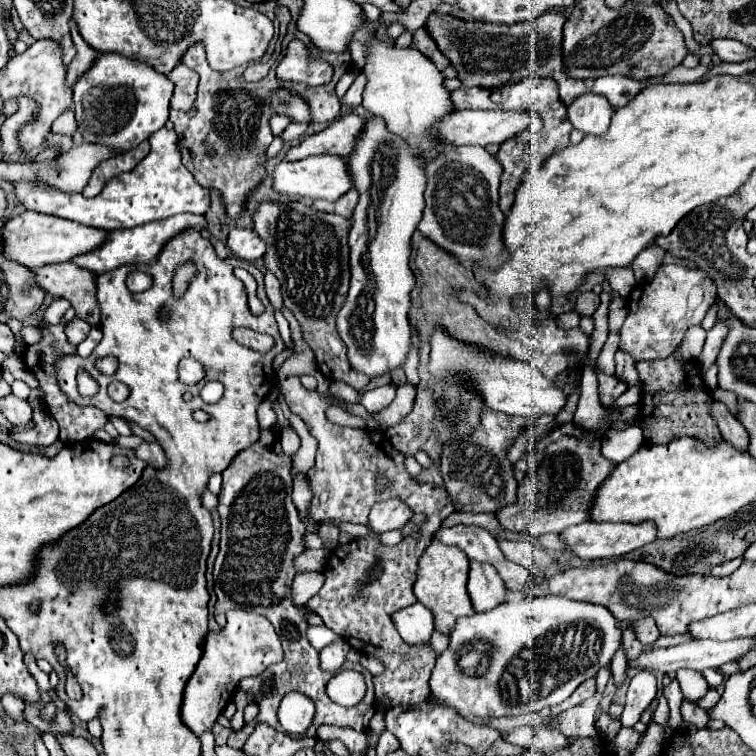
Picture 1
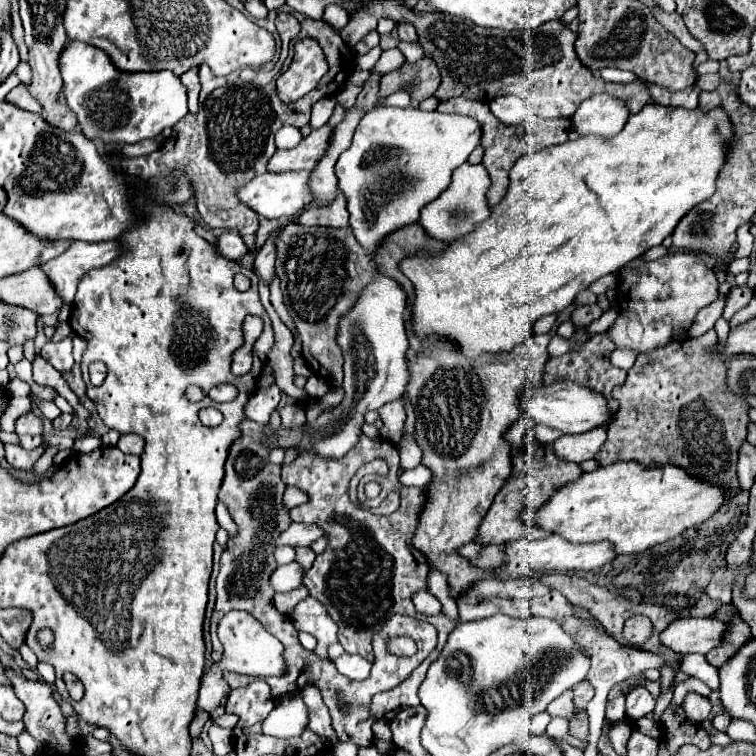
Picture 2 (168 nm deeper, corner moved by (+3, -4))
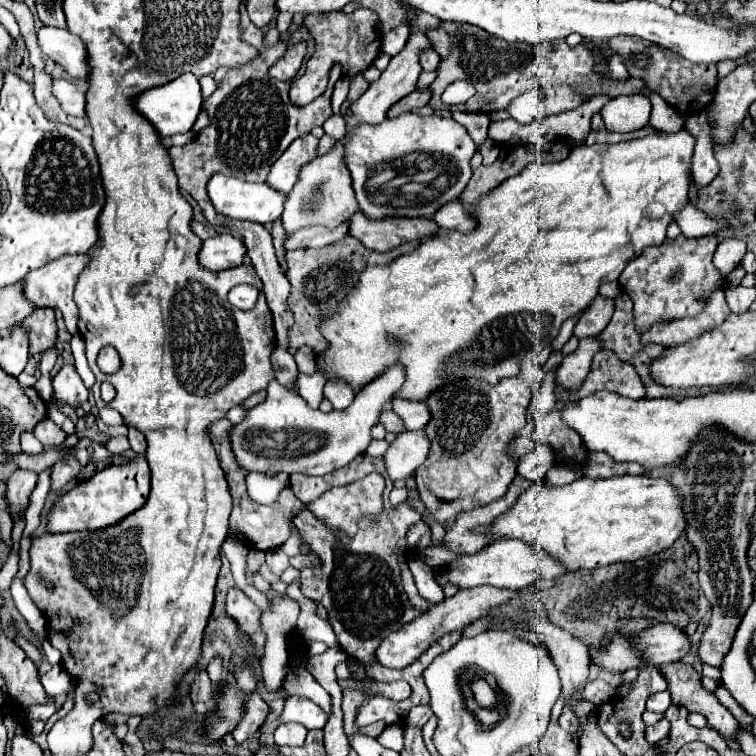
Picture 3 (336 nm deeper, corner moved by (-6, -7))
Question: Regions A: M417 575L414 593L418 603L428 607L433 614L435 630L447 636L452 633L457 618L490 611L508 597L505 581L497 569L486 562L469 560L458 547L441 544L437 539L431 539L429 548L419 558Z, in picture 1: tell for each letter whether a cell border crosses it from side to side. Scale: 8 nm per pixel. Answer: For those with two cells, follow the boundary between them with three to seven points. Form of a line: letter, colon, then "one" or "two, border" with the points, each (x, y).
A: two, border (470, 560), (466, 591), (475, 611)

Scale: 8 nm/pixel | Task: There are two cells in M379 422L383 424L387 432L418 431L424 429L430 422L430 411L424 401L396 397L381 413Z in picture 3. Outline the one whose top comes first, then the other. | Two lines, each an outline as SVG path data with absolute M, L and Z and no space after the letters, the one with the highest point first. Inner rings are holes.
M396 397L390 402L389 407L399 415L407 431L422 430L430 422L430 411L424 401L404 400L404 398Z
M389 406L386 407L383 413L381 413L379 422L383 424L387 432L400 433L405 430L403 422L400 421L399 415L395 414Z

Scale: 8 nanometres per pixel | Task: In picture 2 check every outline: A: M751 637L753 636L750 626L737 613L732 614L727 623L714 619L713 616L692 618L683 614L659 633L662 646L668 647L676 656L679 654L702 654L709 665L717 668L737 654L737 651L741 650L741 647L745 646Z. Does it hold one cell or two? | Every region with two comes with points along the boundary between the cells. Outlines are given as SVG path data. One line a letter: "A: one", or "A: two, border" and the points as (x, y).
A: two, border (727, 623), (721, 640), (704, 655)

